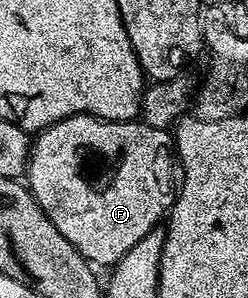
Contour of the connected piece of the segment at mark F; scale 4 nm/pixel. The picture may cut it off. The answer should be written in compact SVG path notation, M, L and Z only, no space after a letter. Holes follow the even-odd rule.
M71 116L45 128L31 141L26 187L38 202L40 209L46 214L46 218L50 218L50 222L54 222L54 226L58 226L58 234L62 234L62 238L66 238L66 242L70 242L70 246L77 248L93 265L108 264L107 266L114 266L124 257L126 250L130 250L130 246L134 246L134 242L142 242L142 238L146 238L148 231L157 227L165 219L166 213L172 207L172 201L175 200L178 191L177 177L172 177L172 164L174 168L173 144L174 136L171 131L155 128L139 119L99 120L96 116ZM92 163L96 163L96 169L93 172L88 169Z

